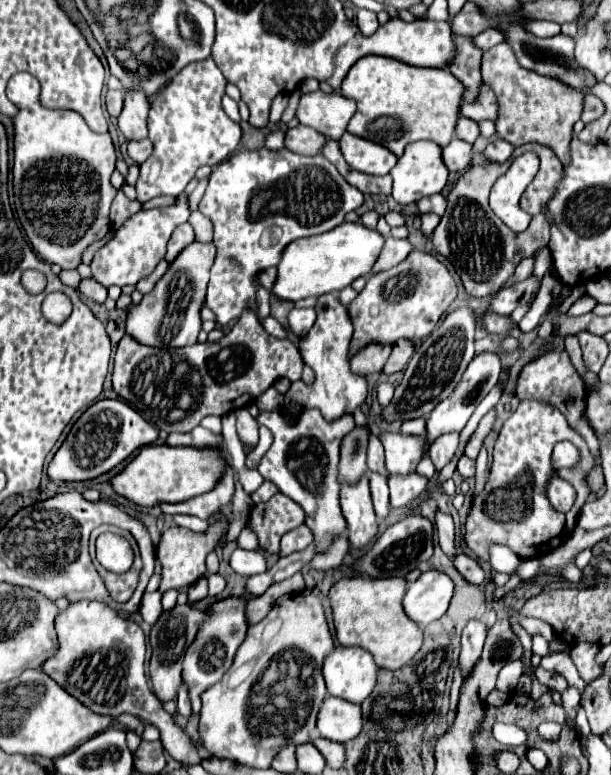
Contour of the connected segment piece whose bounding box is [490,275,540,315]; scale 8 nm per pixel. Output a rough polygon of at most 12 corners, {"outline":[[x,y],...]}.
{"outline":[[532,275],[522,283],[500,289],[490,309],[496,315],[510,315],[526,305],[540,283]]}

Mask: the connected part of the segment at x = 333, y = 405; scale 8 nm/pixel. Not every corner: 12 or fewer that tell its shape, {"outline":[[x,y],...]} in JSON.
{"outline":[[338,295],[316,301],[300,339],[312,385],[292,385],[286,405],[332,421],[364,403],[366,379],[348,365],[352,323]]}

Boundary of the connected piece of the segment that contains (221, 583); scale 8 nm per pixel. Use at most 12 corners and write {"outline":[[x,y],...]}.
{"outline":[[222,575],[208,577],[208,595],[216,597],[224,587]]}

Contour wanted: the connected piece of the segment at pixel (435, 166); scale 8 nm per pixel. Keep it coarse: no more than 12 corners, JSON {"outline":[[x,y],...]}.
{"outline":[[410,143],[390,171],[394,201],[416,203],[446,187],[436,143]]}

